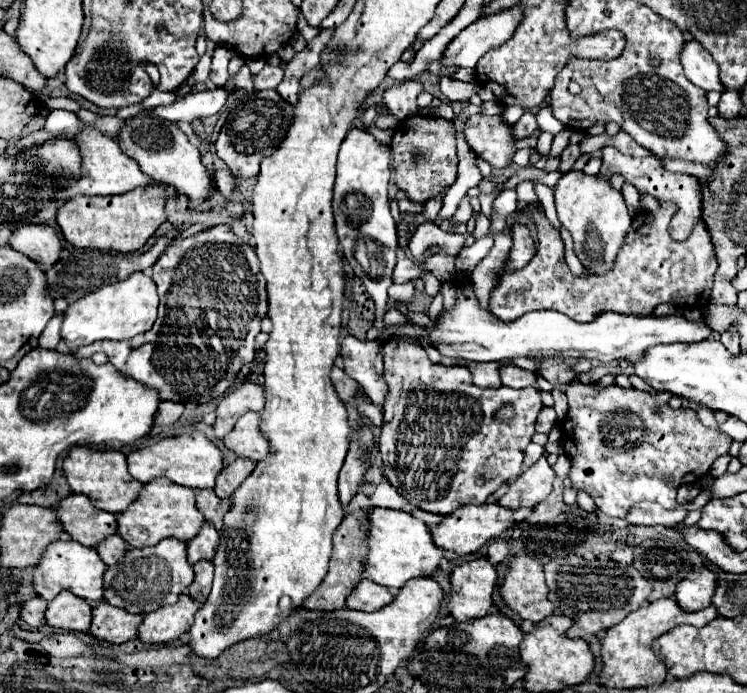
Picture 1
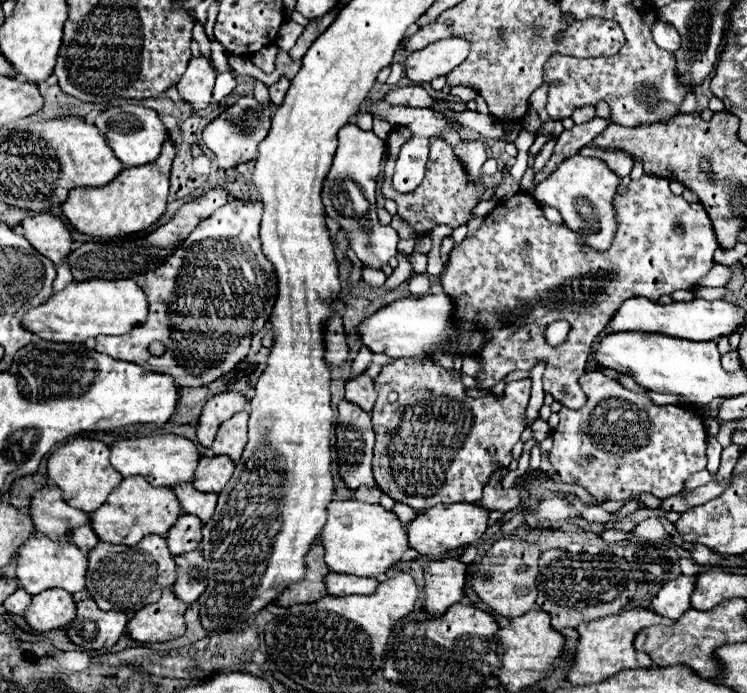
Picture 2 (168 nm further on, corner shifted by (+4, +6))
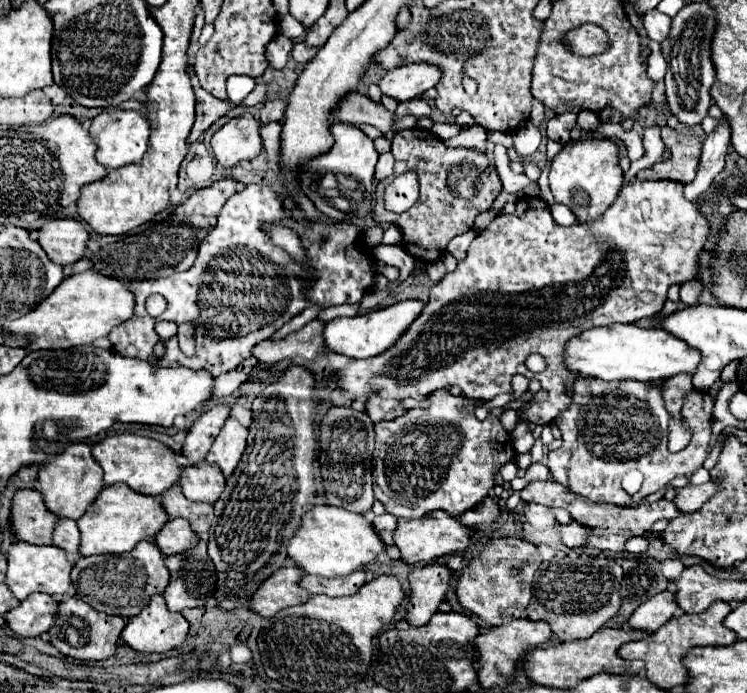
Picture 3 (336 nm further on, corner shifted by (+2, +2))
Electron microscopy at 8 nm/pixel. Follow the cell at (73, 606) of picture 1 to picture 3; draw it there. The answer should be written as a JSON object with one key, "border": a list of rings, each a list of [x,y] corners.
{"border":[[[49,594],[27,596],[17,608],[7,612],[5,620],[9,630],[17,636],[39,636],[53,626],[57,602]]]}

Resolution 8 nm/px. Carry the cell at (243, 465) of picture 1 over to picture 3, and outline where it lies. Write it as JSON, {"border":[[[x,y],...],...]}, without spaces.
{"border":[[[199,462],[195,466],[187,466],[181,472],[181,490],[193,502],[215,504],[219,494],[225,490],[225,476],[217,466]]]}

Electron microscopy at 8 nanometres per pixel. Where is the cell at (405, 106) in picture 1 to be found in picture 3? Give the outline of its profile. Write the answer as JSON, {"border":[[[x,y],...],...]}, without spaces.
{"border":[[[415,98],[415,100],[409,100],[409,102],[399,104],[397,110],[395,110],[395,114],[399,114],[399,116],[411,114],[411,116],[415,116],[419,120],[419,118],[427,118],[431,114],[431,108],[429,108],[429,104],[425,100]]]}

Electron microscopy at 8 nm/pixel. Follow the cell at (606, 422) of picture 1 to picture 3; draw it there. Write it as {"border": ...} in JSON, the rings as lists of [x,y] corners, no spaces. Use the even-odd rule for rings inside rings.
{"border":[[[577,378],[573,384],[573,402],[555,420],[555,426],[563,434],[563,444],[547,456],[553,480],[587,500],[609,502],[625,508],[641,504],[645,496],[667,486],[677,476],[691,478],[707,458],[713,400],[705,392],[697,390],[685,396],[683,416],[691,426],[693,438],[685,450],[671,454],[667,450],[667,424],[671,416],[665,410],[661,384],[663,382],[639,384],[619,380],[615,380],[615,384],[607,384],[605,380]],[[633,468],[643,472],[645,480],[643,488],[629,496],[621,488],[621,478]]]}

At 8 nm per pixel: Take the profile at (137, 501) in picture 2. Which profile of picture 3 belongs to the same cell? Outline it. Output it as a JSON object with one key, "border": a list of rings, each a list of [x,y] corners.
{"border":[[[113,484],[99,492],[93,504],[87,508],[85,516],[79,518],[77,526],[81,532],[79,554],[123,554],[129,552],[141,540],[153,540],[153,536],[161,530],[161,526],[169,520],[163,510],[159,498],[143,496],[133,492],[127,484]]]}

